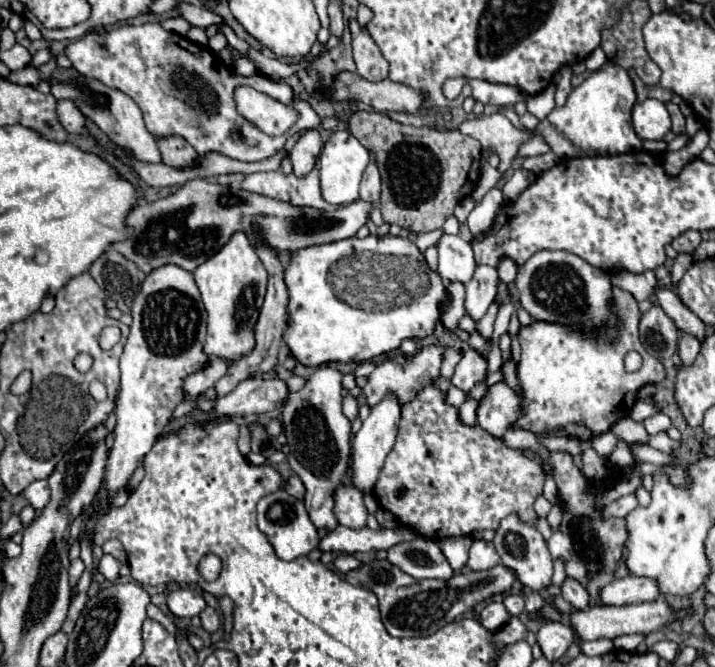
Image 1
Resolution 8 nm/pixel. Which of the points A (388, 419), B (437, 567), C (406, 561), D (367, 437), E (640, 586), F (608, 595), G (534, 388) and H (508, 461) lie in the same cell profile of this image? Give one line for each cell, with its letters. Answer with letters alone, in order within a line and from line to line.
A D
B C
E F
G
H

